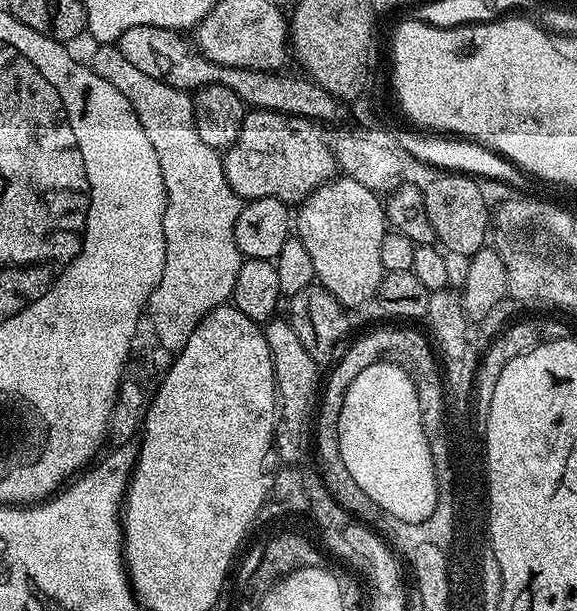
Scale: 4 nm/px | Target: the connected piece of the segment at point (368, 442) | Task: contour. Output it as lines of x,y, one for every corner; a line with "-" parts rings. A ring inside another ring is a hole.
386,358
369,365
353,378
341,394
342,404
337,409
339,452
353,482
370,498
372,505
392,516
392,521
409,525
425,522
437,506
438,484
435,481
430,442
422,424
422,410
418,391
410,373
400,363
391,363

